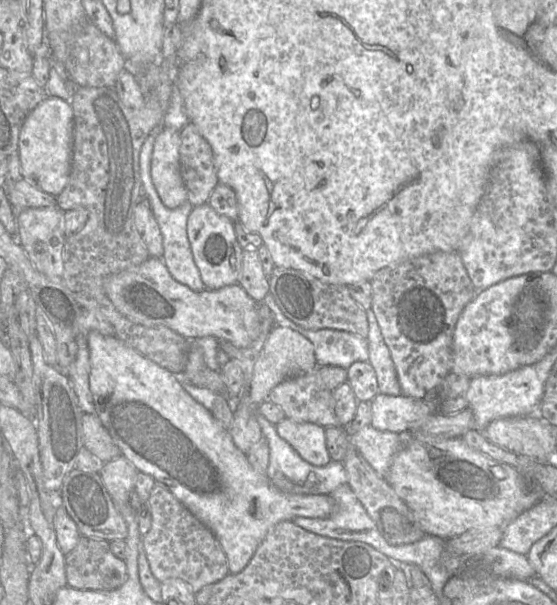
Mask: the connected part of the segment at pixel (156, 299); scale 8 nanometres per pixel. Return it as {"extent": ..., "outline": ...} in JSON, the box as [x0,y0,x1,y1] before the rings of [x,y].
{"extent":[103,256,275,348],"outline":[[[149,256],[143,263],[106,277],[103,288],[116,307],[134,323],[148,327],[165,326],[187,339],[213,336],[246,348],[275,326],[272,312],[253,300],[238,284],[217,290],[195,291],[176,281],[161,258]]]}

